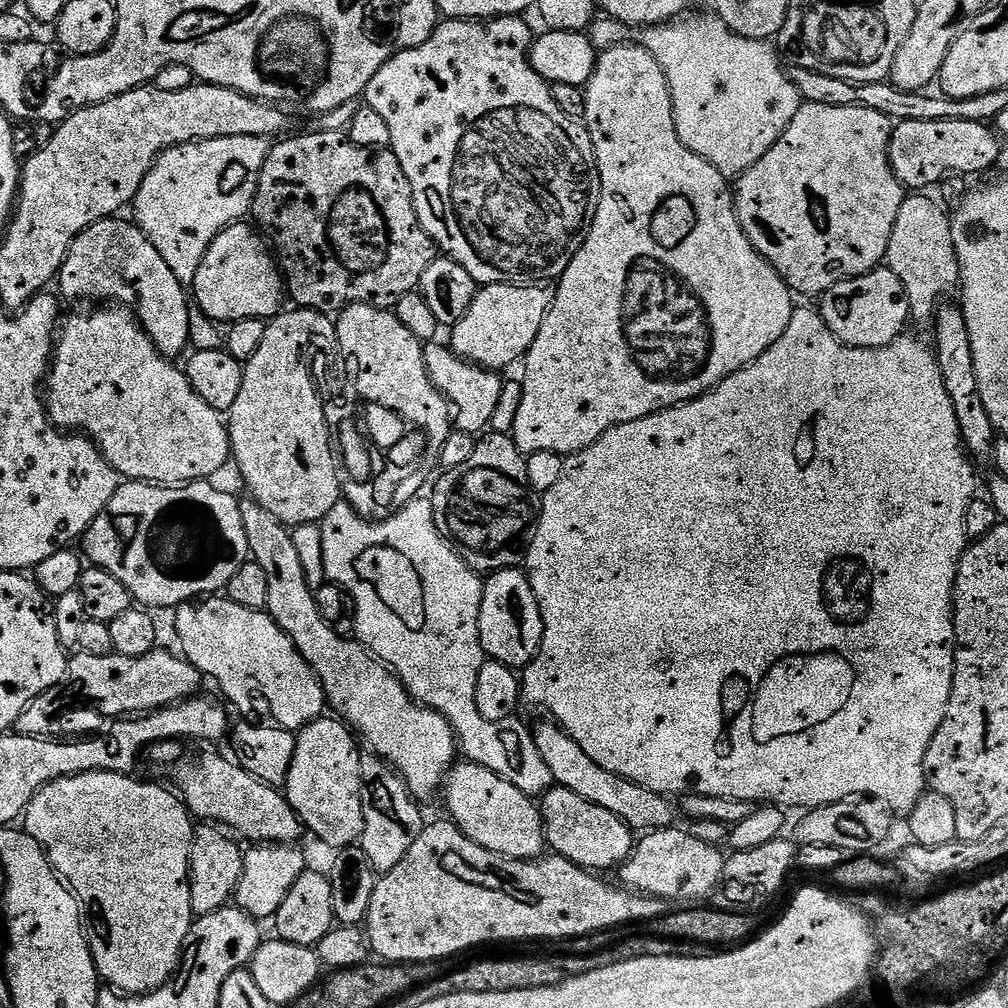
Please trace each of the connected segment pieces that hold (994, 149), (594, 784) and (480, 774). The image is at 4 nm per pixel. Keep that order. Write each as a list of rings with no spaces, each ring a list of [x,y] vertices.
[[[902,120],[892,129],[892,141],[888,147],[888,157],[894,174],[908,190],[928,190],[931,184],[943,181],[953,174],[984,172],[996,164],[1000,156],[1001,137],[985,122],[965,120]]]
[[[544,718],[537,728],[531,729],[531,734],[538,746],[538,754],[542,754],[542,762],[550,766],[550,774],[559,787],[586,798],[586,802],[594,802],[594,806],[602,806],[602,810],[610,810],[610,814],[618,814],[618,818],[633,830],[659,830],[677,823],[677,809],[668,801],[671,799],[667,795],[643,788],[625,776],[598,766],[598,762],[592,760],[590,754],[586,754],[586,750],[582,750],[574,737],[555,720]]]
[[[471,762],[457,763],[443,781],[443,796],[448,803],[447,815],[470,842],[510,860],[534,860],[545,855],[544,820],[537,801],[498,774]]]

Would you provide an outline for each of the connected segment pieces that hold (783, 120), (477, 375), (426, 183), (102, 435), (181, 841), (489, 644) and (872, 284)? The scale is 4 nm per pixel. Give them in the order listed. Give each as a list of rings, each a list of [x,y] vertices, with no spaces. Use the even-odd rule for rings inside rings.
[[[692,10],[664,24],[645,27],[642,44],[666,74],[672,95],[676,137],[694,154],[706,158],[706,162],[723,176],[738,178],[750,170],[750,166],[754,166],[778,138],[782,138],[786,126],[790,126],[794,114],[798,114],[802,101],[796,83],[790,79],[786,68],[784,72],[781,57],[769,41],[739,36],[719,16],[708,12]]]
[[[435,339],[424,344],[424,361],[434,386],[448,399],[449,405],[454,409],[455,431],[483,433],[489,427],[497,409],[498,398],[502,395],[505,381],[496,377],[499,375],[493,369],[482,368],[479,364],[464,360],[456,355],[447,343],[440,343],[439,339]]]
[[[497,16],[491,20],[445,19],[437,23],[434,34],[422,42],[422,46],[414,46],[390,58],[386,66],[382,66],[382,70],[370,78],[363,95],[367,107],[378,110],[386,126],[390,126],[390,151],[398,158],[410,182],[418,222],[426,230],[433,245],[447,259],[458,262],[458,266],[462,266],[466,274],[470,274],[470,278],[474,278],[480,286],[555,281],[584,245],[600,205],[600,171],[588,129],[579,119],[572,119],[563,112],[552,97],[549,81],[532,68],[529,41],[533,39],[534,33],[522,21],[515,16]]]
[[[100,306],[97,312],[92,312],[89,316],[72,316],[63,321],[58,332],[58,339],[54,344],[54,351],[50,361],[48,375],[46,377],[46,407],[48,409],[48,419],[61,430],[79,430],[87,434],[100,453],[108,459],[110,466],[115,472],[119,472],[125,481],[143,480],[145,484],[158,484],[161,486],[179,486],[193,482],[208,482],[213,479],[215,472],[223,470],[230,464],[232,454],[232,441],[228,438],[228,426],[222,419],[221,413],[215,412],[190,386],[188,377],[183,367],[175,368],[173,361],[169,357],[161,356],[154,346],[154,342],[140,327],[135,315],[124,306]]]
[[[79,772],[76,776],[59,776],[57,780],[51,780],[46,786],[42,786],[34,794],[34,798],[30,801],[27,808],[24,809],[24,815],[22,817],[23,831],[28,833],[30,838],[34,838],[34,842],[38,842],[44,847],[44,853],[48,855],[48,860],[52,863],[52,867],[55,868],[57,876],[72,889],[73,893],[78,897],[81,905],[93,908],[92,912],[92,924],[90,920],[90,935],[88,938],[88,945],[92,947],[92,957],[96,963],[96,970],[100,973],[101,981],[105,985],[111,986],[113,989],[119,990],[124,994],[143,994],[146,992],[152,992],[156,988],[162,987],[163,984],[167,984],[173,976],[176,975],[181,963],[182,953],[186,947],[186,941],[188,938],[188,931],[192,928],[192,922],[194,919],[194,913],[192,911],[192,903],[190,902],[190,886],[192,881],[190,879],[190,869],[192,866],[192,837],[194,835],[194,817],[191,812],[188,811],[187,806],[184,805],[183,799],[175,791],[167,792],[160,784],[147,784],[144,780],[135,780],[135,775],[125,774],[123,772]]]
[[[523,567],[503,568],[491,573],[484,584],[484,593],[480,596],[480,617],[475,617],[474,628],[480,631],[480,648],[489,660],[497,660],[513,670],[523,670],[540,652],[544,637],[544,619],[538,606],[538,598],[528,581],[527,571]]]
[[[887,266],[838,282],[838,286],[830,286],[819,301],[818,311],[835,336],[852,348],[890,346],[890,342],[905,335],[904,323],[910,320],[906,286],[902,286],[902,278]]]

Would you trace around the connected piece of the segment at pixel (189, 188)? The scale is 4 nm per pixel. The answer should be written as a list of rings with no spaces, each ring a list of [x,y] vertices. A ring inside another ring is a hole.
[[[235,136],[179,144],[156,157],[136,195],[134,223],[144,231],[154,250],[166,258],[166,266],[174,270],[178,279],[191,282],[198,274],[200,259],[206,250],[210,250],[210,242],[214,242],[224,228],[243,221],[251,213],[252,199],[256,197],[258,178],[262,174],[269,147],[269,141],[263,136]]]

